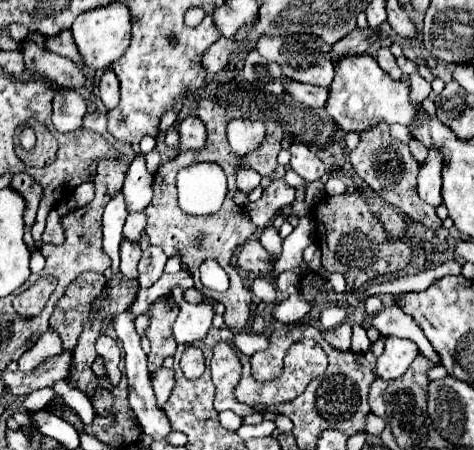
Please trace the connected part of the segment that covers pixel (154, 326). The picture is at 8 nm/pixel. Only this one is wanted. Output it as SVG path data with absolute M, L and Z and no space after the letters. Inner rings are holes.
M171 294L157 298L149 306L149 310L147 310L147 314L151 316L149 326L145 330L145 336L151 342L149 372L155 372L157 368L161 368L163 360L167 356L173 356L175 354L177 342L173 342L171 326L173 326L175 318L177 318L177 312L179 312L179 306L177 306L177 302L173 300Z

